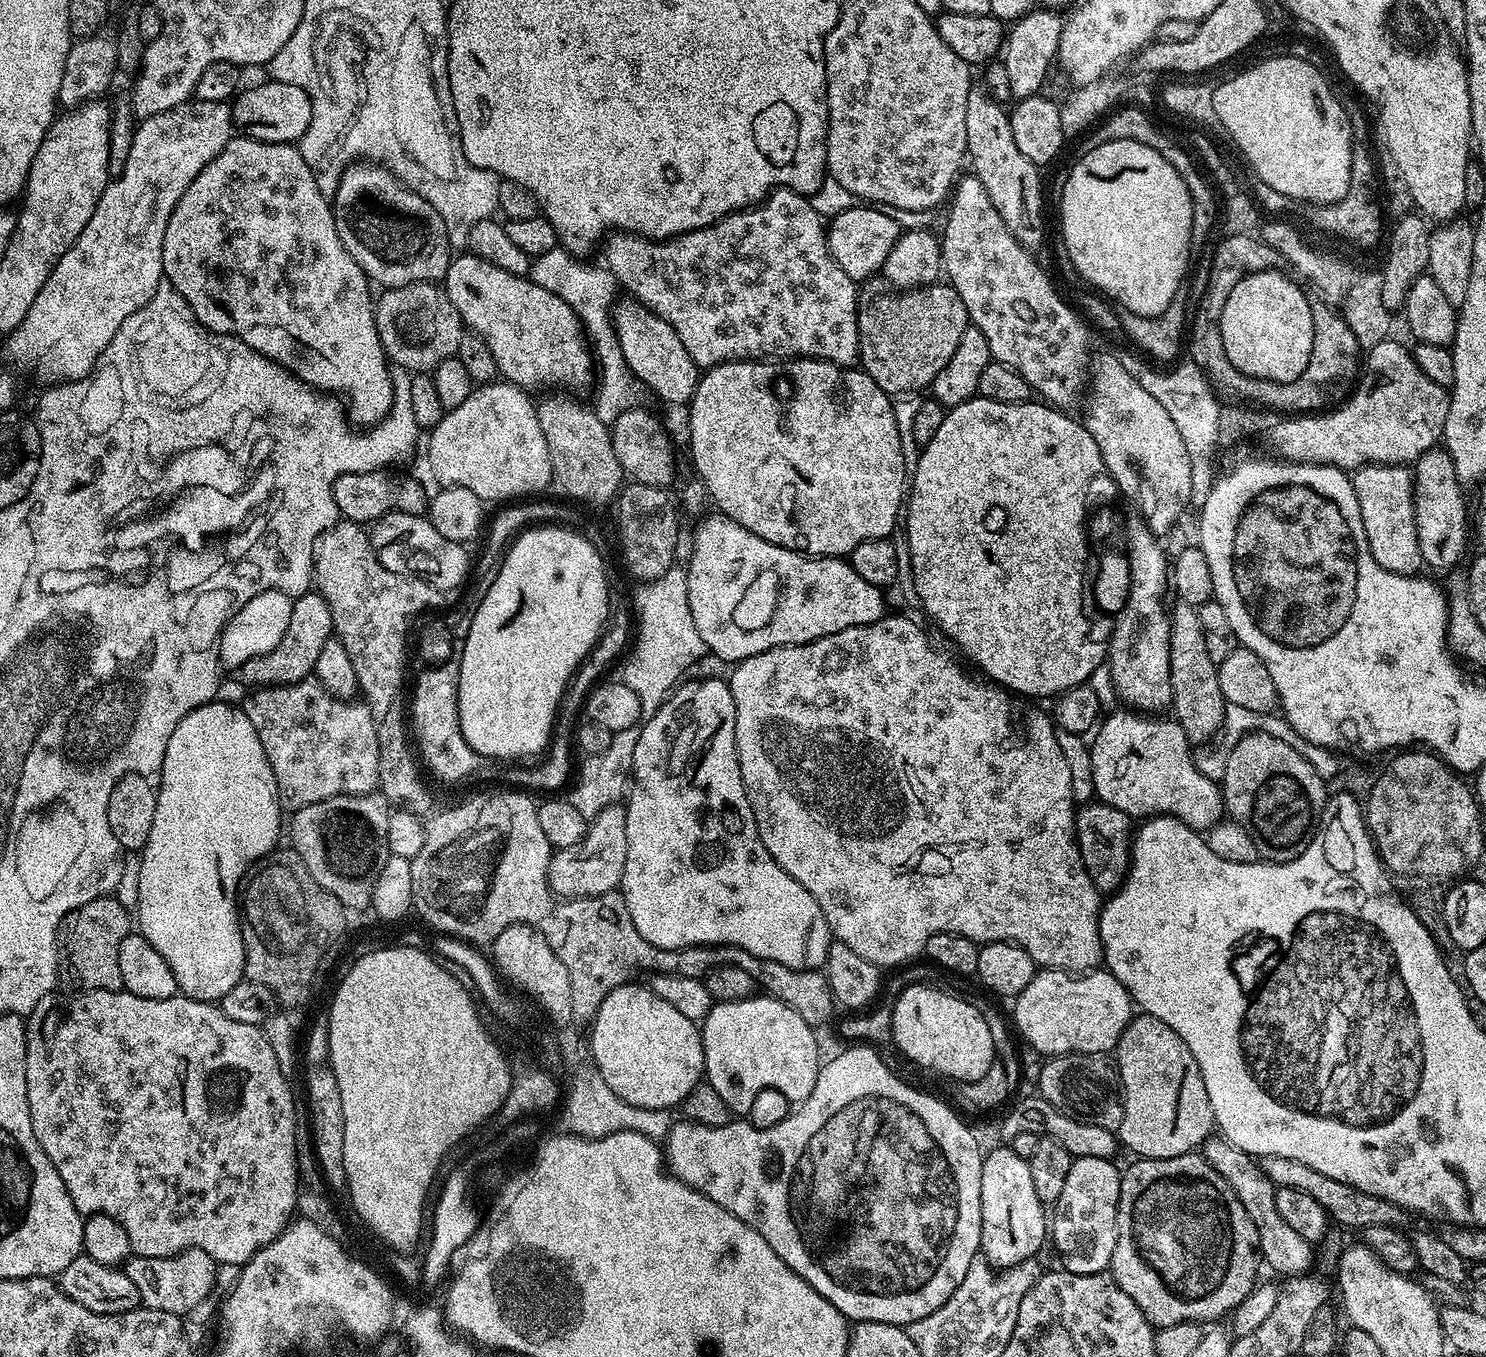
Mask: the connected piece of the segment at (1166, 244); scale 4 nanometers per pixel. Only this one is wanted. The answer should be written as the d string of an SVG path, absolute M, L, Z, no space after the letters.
M1130 140L1106 142L1094 150L1084 152L1081 157L1081 160L1069 170L1068 177L1064 180L1064 189L1060 192L1060 232L1064 235L1064 248L1068 251L1069 262L1076 267L1076 272L1082 279L1089 280L1093 284L1088 283L1097 293L1103 294L1109 301L1117 300L1126 311L1140 316L1136 318L1161 316L1170 305L1177 303L1179 296L1176 295L1180 292L1180 283L1183 282L1184 275L1188 272L1188 255L1193 255L1194 252L1192 247L1192 199L1190 190L1186 190L1186 182L1182 182L1178 170L1174 170L1174 166L1170 166L1170 162L1166 162L1166 158L1162 158L1162 154L1158 154L1158 150L1154 150L1142 142Z

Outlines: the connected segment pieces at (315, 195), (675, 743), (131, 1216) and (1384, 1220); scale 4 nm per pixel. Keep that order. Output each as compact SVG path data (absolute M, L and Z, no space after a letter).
M243 134L233 135L228 145L202 169L198 178L190 182L186 194L178 198L170 214L170 222L164 231L162 262L164 263L163 279L176 287L178 294L182 294L182 298L196 315L196 320L209 332L215 332L217 336L236 337L246 346L250 346L250 350L270 358L276 364L281 364L287 372L292 372L303 384L315 388L321 394L348 396L346 415L353 425L377 424L392 411L396 388L392 384L388 355L384 353L384 347L378 338L374 292L368 289L370 287L368 275L358 266L358 262L354 262L354 258L350 258L350 254L342 246L342 238L338 238L329 197L322 190L318 190L318 182L314 182L314 174L310 166L306 166L306 158L302 158L296 144L271 144L251 140Z
M696 680L693 684L681 683L669 695L652 716L643 721L639 729L640 737L638 746L634 746L634 762L632 763L632 775L630 777L630 791L627 793L626 807L626 866L620 879L619 891L626 902L626 910L630 910L630 918L638 934L650 942L650 946L658 946L666 950L677 948L693 948L694 946L709 946L714 944L729 944L730 946L742 946L742 950L750 950L758 958L766 958L770 962L782 962L782 966L790 966L794 970L820 970L824 967L824 959L828 953L830 933L828 923L818 906L818 902L762 846L762 838L756 829L756 819L752 813L752 804L748 800L748 791L742 778L742 770L736 753L736 707L732 691L727 683L720 680Z
M110 990L85 991L80 995L84 996L78 997L69 1006L68 1013L61 1018L60 1025L53 1030L52 1037L45 1044L44 1032L40 1029L39 1015L29 1015L26 1020L28 1029L28 1045L26 1046L26 1102L30 1106L30 1122L34 1126L34 1138L38 1138L38 1142L42 1146L46 1158L50 1158L54 1170L58 1170L58 1178L62 1178L62 1182L66 1186L74 1206L85 1217L92 1216L97 1212L98 1214L107 1214L110 1218L114 1218L114 1222L118 1222L125 1228L126 1234L130 1237L132 1251L137 1256L177 1256L179 1252L185 1252L188 1248L197 1248L198 1250L206 1250L206 1254L210 1254L210 1258L214 1258L217 1265L236 1264L235 1266L243 1266L255 1252L262 1250L262 1246L274 1242L274 1238L278 1238L278 1234L282 1234L284 1229L288 1227L294 1213L297 1211L296 1198L302 1188L302 1185L300 1185L300 1168L296 1165L296 1100L292 1097L291 1086L288 1085L289 1077L284 1075L282 1070L279 1069L278 1058L274 1056L274 1050L270 1048L270 1043L264 1037L261 1025L234 1022L232 1018L226 1018L226 1014L215 1003L207 1000L195 1000L194 997L183 994L162 998L161 1000L138 998L134 994L123 990L118 992L111 992Z
M1266 1156L1259 1161L1260 1169L1264 1176L1277 1188L1289 1188L1290 1190L1302 1190L1314 1198L1328 1212L1333 1221L1341 1224L1339 1227L1360 1228L1366 1230L1370 1226L1390 1226L1400 1228L1406 1219L1404 1209L1394 1202L1378 1198L1374 1194L1366 1194L1366 1190L1358 1190L1346 1182L1338 1182L1334 1178L1326 1178L1326 1174L1318 1174L1318 1170L1310 1170L1302 1162L1294 1162L1294 1158L1278 1158L1277 1156Z

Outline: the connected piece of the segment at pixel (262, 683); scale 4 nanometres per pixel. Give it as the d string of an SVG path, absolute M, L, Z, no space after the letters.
M309 590L303 596L293 599L293 613L290 626L282 637L282 642L269 653L254 657L239 669L240 680L247 686L271 688L274 684L293 684L299 680L307 680L315 673L318 653L322 646L333 635L332 615L330 606L320 597L320 593Z

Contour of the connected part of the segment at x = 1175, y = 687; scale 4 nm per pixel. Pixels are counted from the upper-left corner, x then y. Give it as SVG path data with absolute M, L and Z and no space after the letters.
M1173 603L1170 608L1170 686L1172 702L1170 705L1175 719L1179 720L1184 733L1193 745L1204 744L1212 735L1219 733L1224 726L1224 708L1226 701L1222 694L1222 686L1218 686L1218 666L1206 651L1206 637L1202 635L1202 622L1198 622L1196 609L1188 604Z

